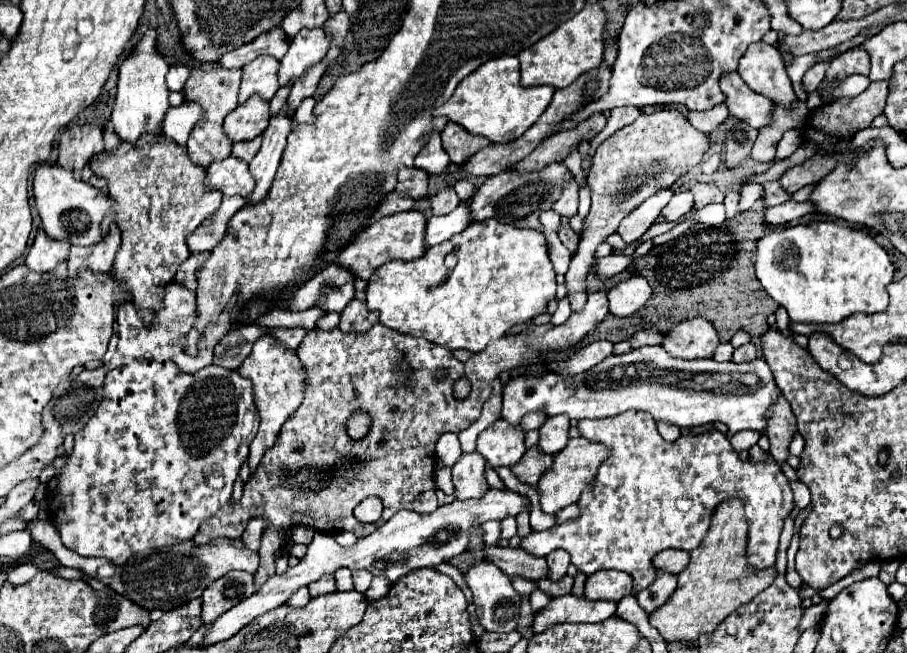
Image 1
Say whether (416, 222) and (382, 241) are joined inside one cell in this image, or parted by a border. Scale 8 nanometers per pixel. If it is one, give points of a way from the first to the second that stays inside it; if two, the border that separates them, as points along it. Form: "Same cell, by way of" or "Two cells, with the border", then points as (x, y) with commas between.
Same cell, by way of (384, 235)

